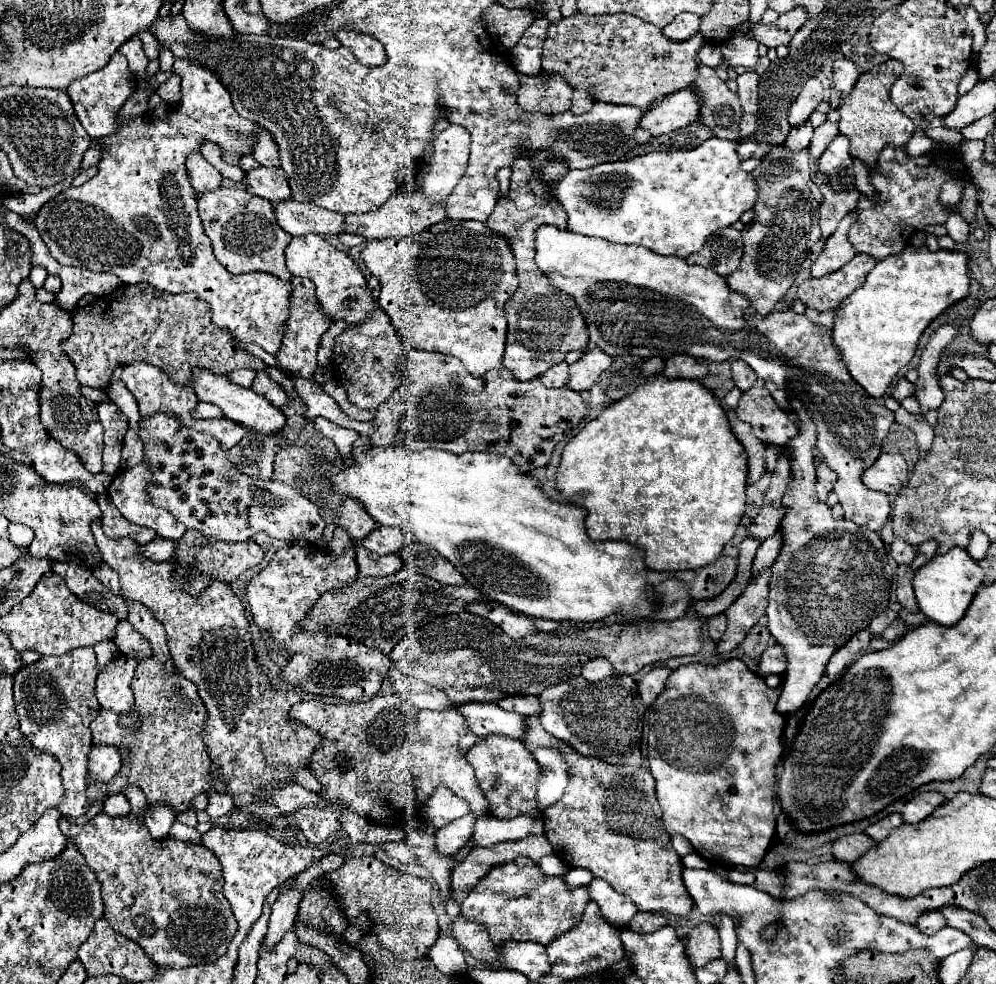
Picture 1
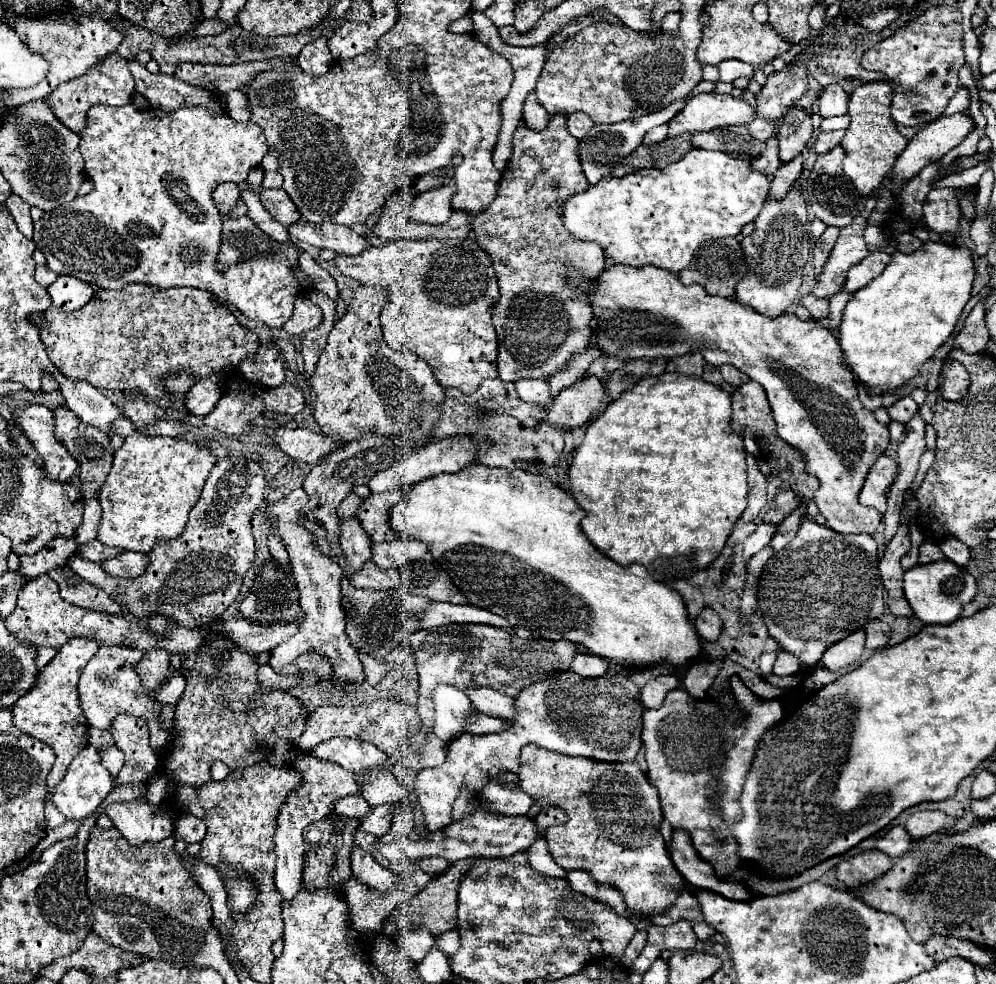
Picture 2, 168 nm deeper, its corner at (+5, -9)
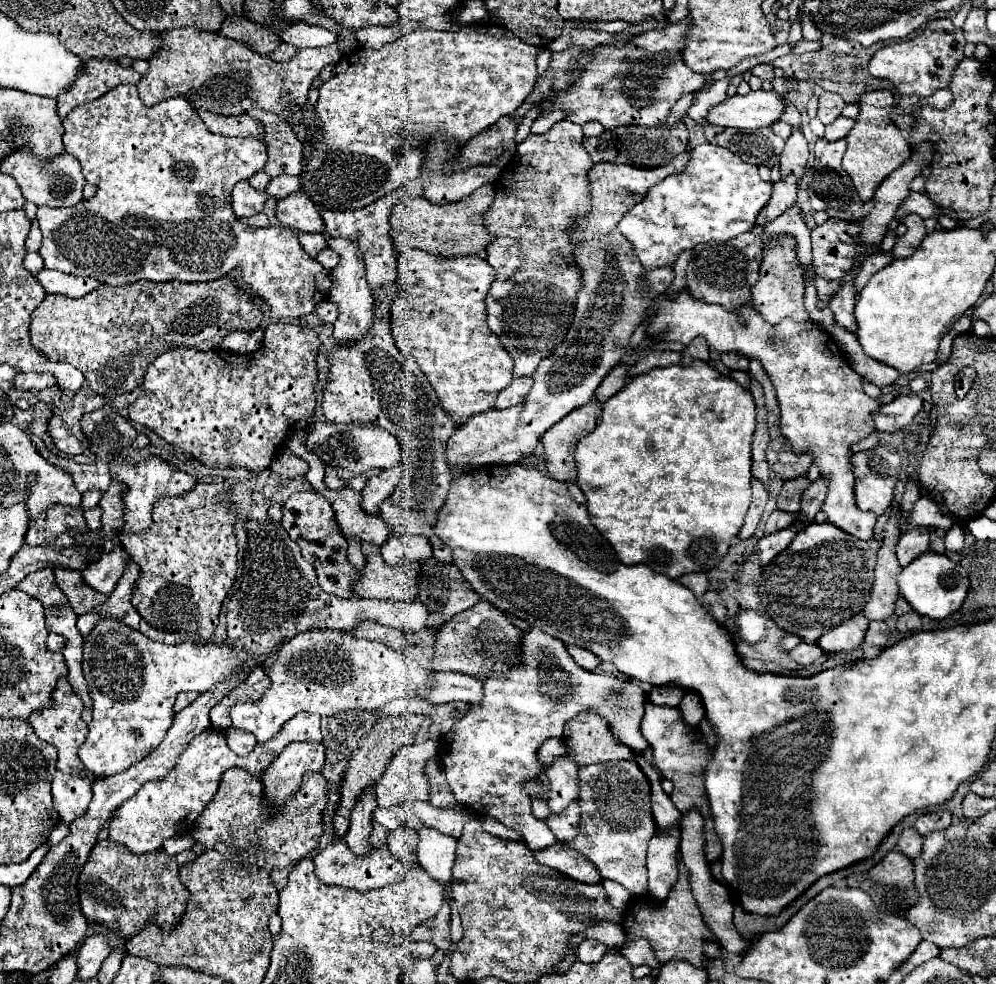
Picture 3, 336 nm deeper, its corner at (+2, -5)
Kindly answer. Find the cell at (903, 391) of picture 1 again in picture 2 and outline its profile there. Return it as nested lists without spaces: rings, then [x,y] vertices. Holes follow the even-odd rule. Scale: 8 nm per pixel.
[[[904,396],[904,398],[900,398],[896,404],[892,404],[888,408],[888,416],[892,420],[898,420],[898,422],[906,424],[912,418],[912,414],[916,414],[916,410],[918,410],[918,404],[910,396]]]

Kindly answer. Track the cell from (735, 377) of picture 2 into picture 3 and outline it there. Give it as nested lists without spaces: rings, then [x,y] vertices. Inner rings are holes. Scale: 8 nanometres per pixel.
[[[727,352],[727,354],[721,354],[721,362],[729,368],[729,370],[743,370],[747,372],[749,368],[749,358],[739,354],[739,352]]]

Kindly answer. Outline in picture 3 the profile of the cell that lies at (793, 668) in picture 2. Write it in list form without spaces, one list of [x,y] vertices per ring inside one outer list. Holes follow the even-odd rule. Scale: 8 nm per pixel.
[[[801,642],[799,646],[795,646],[795,648],[789,652],[789,656],[791,656],[797,664],[801,664],[801,666],[813,664],[821,654],[823,654],[823,650],[819,648],[819,644],[805,644],[805,642]]]

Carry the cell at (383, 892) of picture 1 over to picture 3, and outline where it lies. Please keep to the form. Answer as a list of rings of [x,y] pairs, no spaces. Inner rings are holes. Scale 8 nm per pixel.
[[[371,786],[357,798],[351,810],[351,822],[345,834],[345,842],[353,854],[361,856],[363,852],[371,850],[369,834],[371,834],[371,820],[373,820],[375,808],[377,808],[377,800],[375,800],[375,790]]]

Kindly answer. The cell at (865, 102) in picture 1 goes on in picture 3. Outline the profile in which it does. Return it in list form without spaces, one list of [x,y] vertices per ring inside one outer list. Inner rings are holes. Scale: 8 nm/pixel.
[[[889,90],[867,92],[867,96],[859,98],[859,116],[855,126],[847,134],[847,152],[843,156],[843,168],[853,180],[853,186],[863,202],[869,202],[879,188],[879,184],[899,168],[911,155],[911,146],[899,132],[899,128],[891,122],[889,112],[893,104],[893,94]]]

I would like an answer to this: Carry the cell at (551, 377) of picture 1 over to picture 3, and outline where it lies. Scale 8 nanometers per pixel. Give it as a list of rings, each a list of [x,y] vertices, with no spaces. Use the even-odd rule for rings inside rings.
[[[513,378],[513,382],[507,388],[503,388],[503,392],[499,392],[495,408],[503,410],[521,404],[529,390],[531,390],[531,378]]]

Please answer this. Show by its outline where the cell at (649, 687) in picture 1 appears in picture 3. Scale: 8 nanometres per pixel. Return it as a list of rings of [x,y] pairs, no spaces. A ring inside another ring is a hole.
[[[653,686],[649,692],[649,700],[653,704],[663,704],[663,706],[679,706],[681,698],[683,698],[683,692],[677,686],[669,686],[669,688]]]

